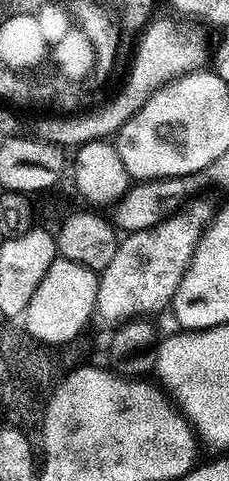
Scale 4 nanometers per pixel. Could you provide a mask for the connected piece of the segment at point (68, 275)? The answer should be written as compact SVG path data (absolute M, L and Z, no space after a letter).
M56 257L54 264L46 268L46 276L42 276L42 284L34 288L34 296L30 296L30 304L26 304L22 315L23 329L31 338L40 342L59 344L73 342L85 333L84 325L96 314L98 300L98 284L100 276L97 271L86 268L82 264L74 264L74 260Z

